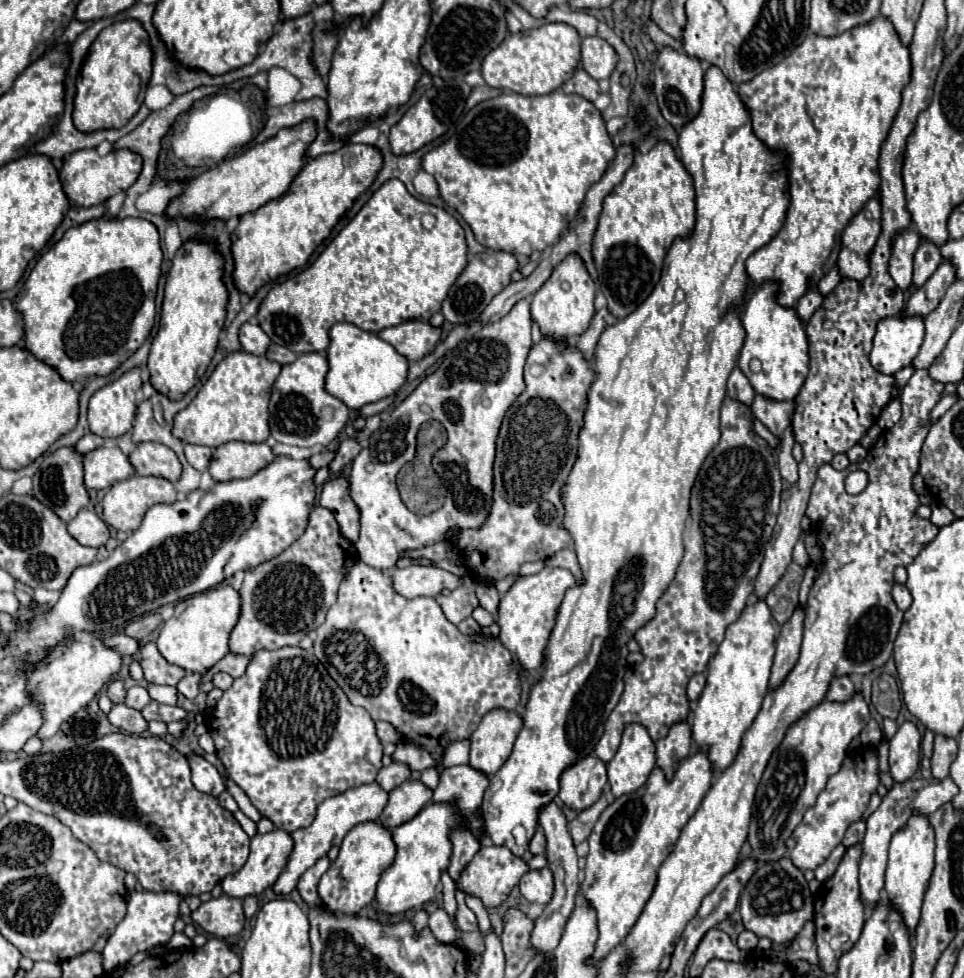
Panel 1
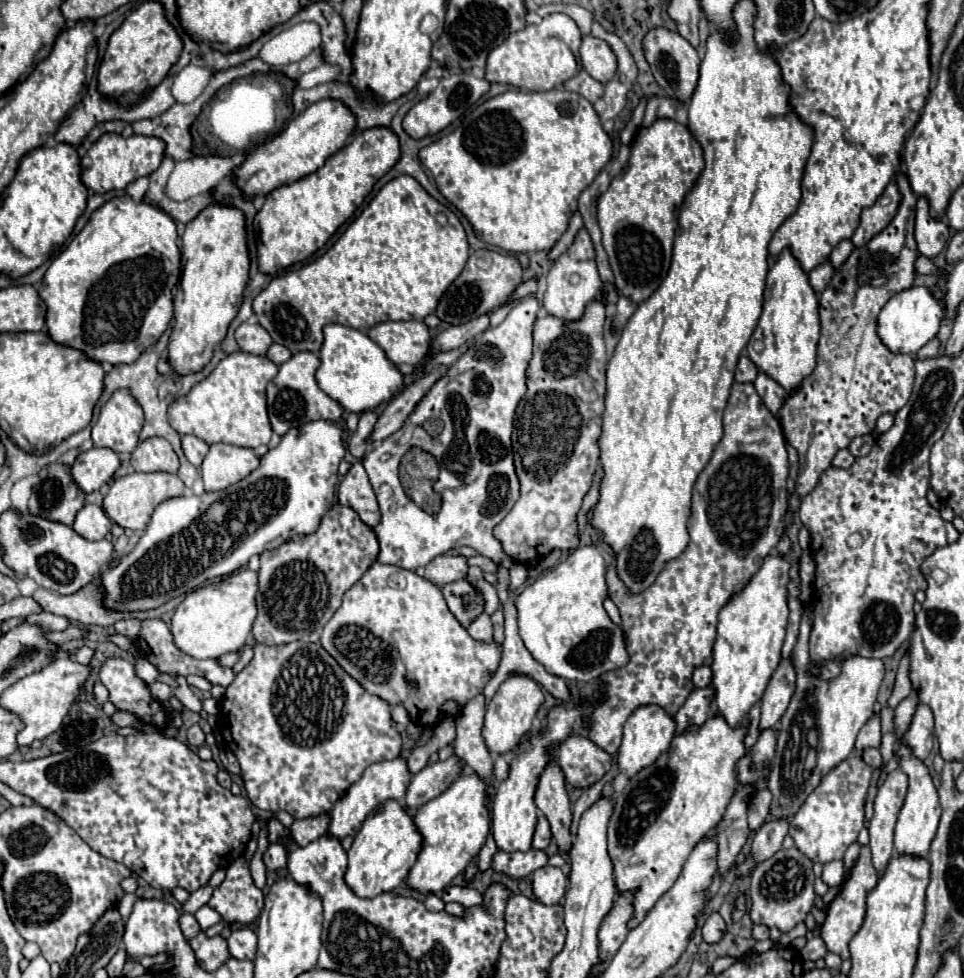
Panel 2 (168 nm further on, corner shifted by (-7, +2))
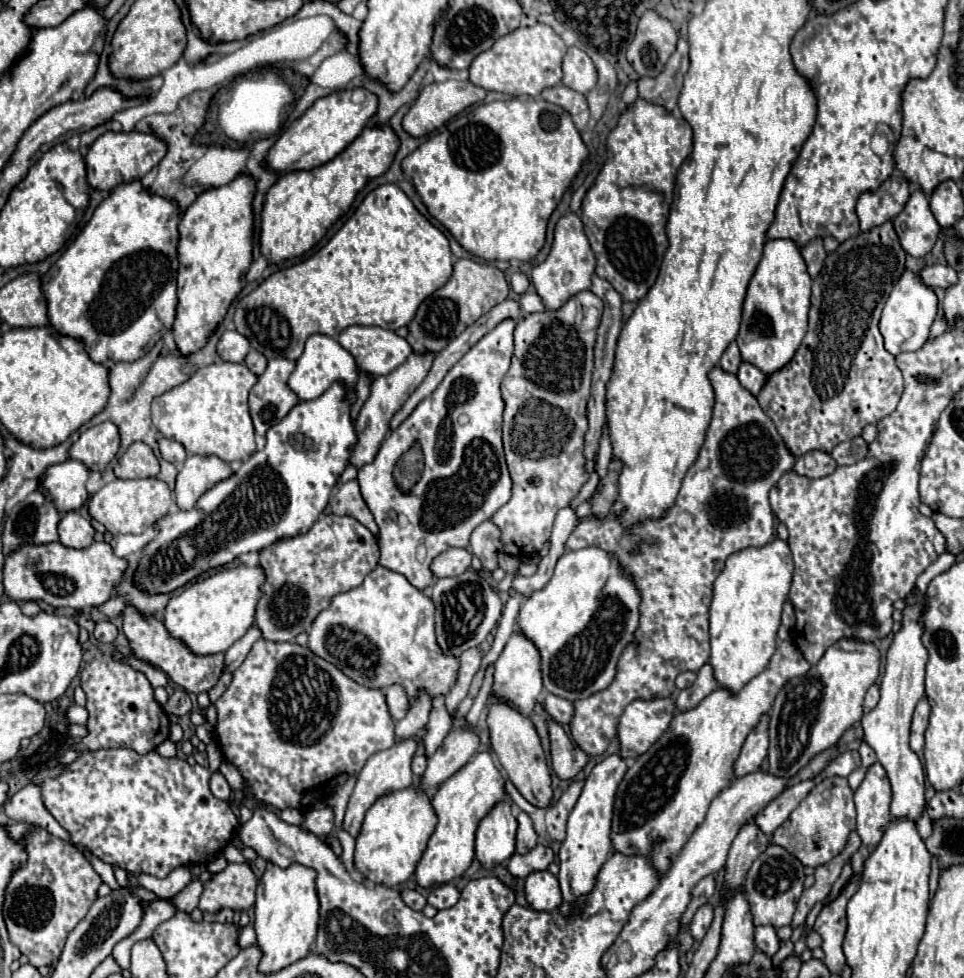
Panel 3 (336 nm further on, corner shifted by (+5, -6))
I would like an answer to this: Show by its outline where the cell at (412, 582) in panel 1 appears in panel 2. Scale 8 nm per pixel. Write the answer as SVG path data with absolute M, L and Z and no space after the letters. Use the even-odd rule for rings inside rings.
M441 554L423 568L423 578L433 582L437 588L443 588L447 582L463 580L465 574L467 574L467 560L463 556Z

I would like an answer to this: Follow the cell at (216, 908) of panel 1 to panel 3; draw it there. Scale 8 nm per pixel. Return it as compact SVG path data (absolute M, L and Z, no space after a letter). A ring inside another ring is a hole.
M247 862L229 864L205 884L199 908L203 912L217 912L221 908L249 910L255 904L255 888L257 876Z

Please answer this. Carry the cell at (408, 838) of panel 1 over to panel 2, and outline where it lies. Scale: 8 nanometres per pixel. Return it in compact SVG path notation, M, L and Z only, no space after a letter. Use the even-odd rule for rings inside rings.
M475 772L461 774L443 794L429 800L413 816L415 828L423 838L415 864L411 866L405 884L419 894L437 894L465 870L469 860L479 854L489 832L489 810L485 784Z

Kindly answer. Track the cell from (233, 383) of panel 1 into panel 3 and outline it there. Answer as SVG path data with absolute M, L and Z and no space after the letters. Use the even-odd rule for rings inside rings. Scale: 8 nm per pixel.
M213 362L205 368L199 368L187 382L167 390L167 394L161 394L159 398L153 400L151 408L153 424L165 438L177 440L191 454L213 454L219 456L223 462L247 460L255 452L255 432L247 408L247 394L255 382L257 376L251 370L247 370L245 364Z

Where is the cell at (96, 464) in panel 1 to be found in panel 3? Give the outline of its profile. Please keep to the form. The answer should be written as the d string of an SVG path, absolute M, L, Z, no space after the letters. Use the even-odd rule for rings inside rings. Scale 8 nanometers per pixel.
M67 460L63 464L49 466L39 482L39 488L55 502L55 508L59 512L71 512L79 510L89 494L85 490L85 482L89 478L87 466L83 466L79 460Z

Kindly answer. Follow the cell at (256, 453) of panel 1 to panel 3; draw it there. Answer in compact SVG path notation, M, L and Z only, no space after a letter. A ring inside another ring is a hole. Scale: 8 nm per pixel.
M189 456L177 474L175 502L181 510L195 508L203 492L213 488L219 480L229 478L233 472L227 462L217 456Z

